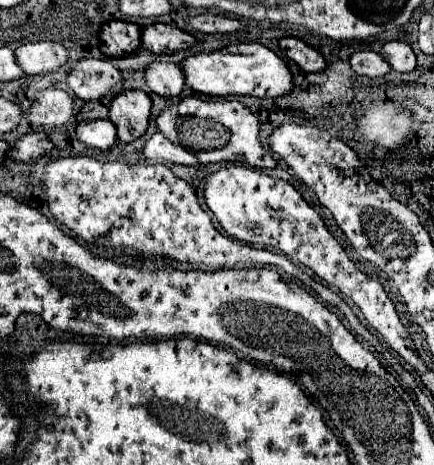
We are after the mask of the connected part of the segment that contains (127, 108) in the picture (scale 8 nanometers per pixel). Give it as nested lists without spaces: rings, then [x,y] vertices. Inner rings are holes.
[[[129,89],[113,97],[109,105],[109,119],[117,127],[117,139],[121,143],[131,143],[141,137],[149,127],[151,99],[147,93]]]

